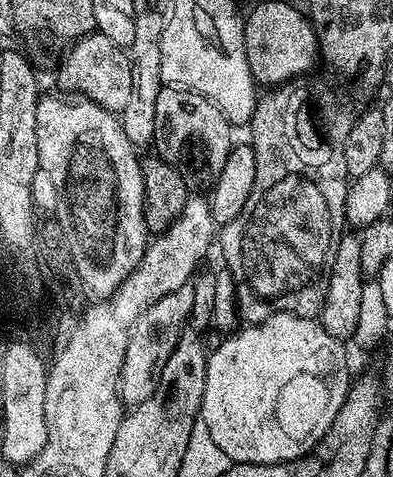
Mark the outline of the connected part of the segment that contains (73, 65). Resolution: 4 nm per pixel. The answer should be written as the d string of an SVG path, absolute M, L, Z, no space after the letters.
M92 33L74 40L66 48L67 56L59 67L59 87L63 93L74 93L101 105L106 111L122 113L132 88L130 57L124 48L113 45L109 37Z

